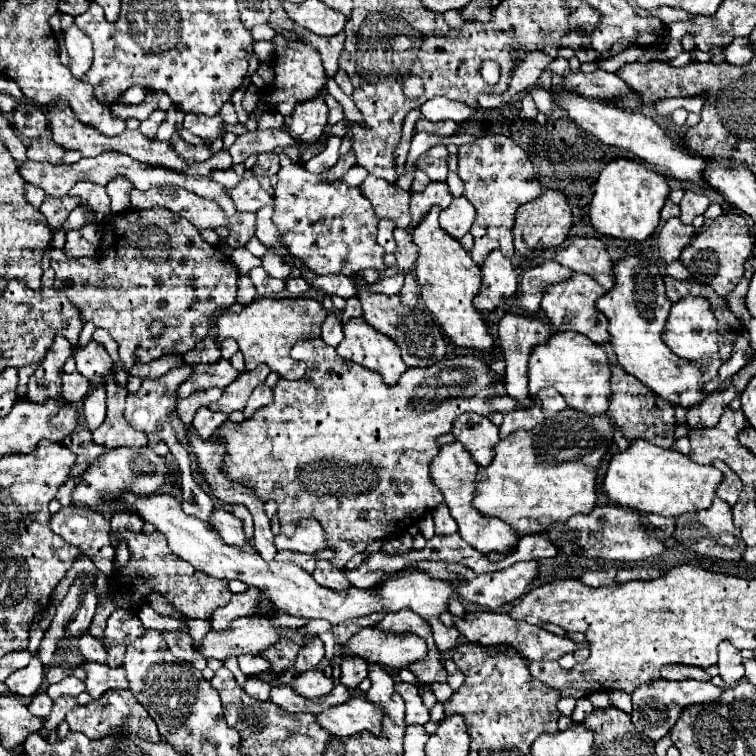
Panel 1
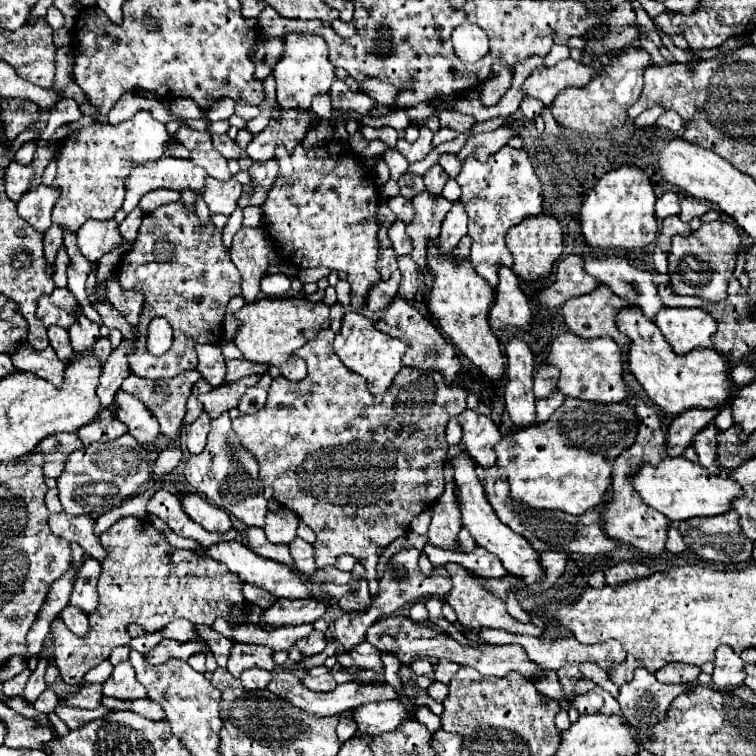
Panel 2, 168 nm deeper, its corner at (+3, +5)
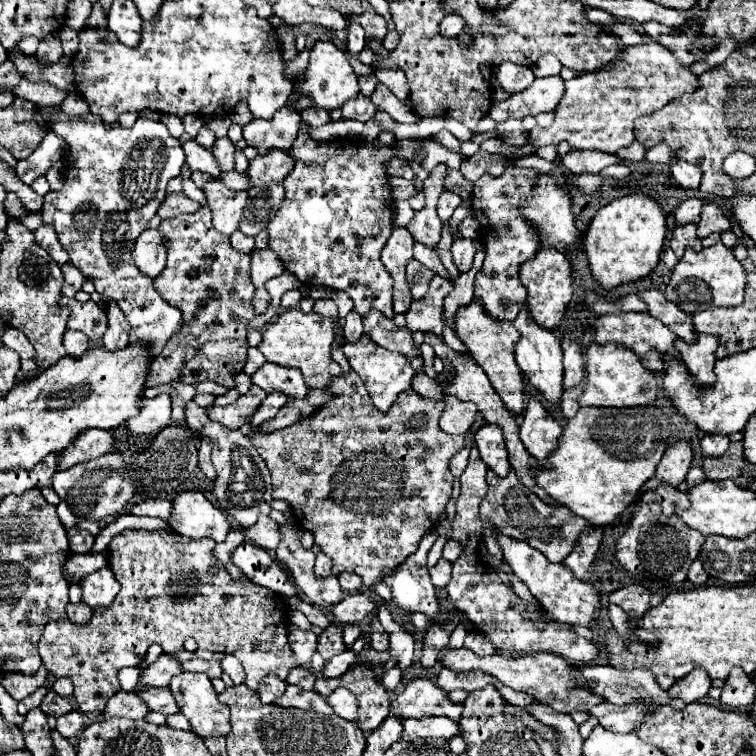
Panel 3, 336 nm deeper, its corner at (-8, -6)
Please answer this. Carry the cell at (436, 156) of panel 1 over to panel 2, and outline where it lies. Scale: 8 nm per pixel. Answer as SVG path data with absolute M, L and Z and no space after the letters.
M435 164L435 166L429 168L427 174L423 176L423 180L425 180L425 190L429 190L429 194L433 194L433 196L439 196L441 190L443 190L443 186L445 186L445 182L447 182L447 178L449 178L449 176L439 168L439 164Z

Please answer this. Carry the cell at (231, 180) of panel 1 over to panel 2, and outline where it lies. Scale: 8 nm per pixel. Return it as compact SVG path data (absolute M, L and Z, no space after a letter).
M193 150L189 154L189 158L195 164L203 166L211 178L217 178L217 180L229 180L231 178L231 172L227 168L227 160L221 154L217 154L215 150L211 150L211 152L197 152L197 150Z

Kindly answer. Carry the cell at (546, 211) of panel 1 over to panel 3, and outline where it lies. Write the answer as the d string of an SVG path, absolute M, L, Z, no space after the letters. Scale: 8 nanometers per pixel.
M548 247L548 249L538 249L536 255L532 259L528 259L522 267L520 267L520 281L522 285L526 287L528 291L528 309L530 309L530 315L536 317L536 321L542 325L542 327L548 327L548 329L554 329L560 325L560 319L566 311L566 305L570 303L572 299L572 267L570 267L570 259L554 249L554 247Z

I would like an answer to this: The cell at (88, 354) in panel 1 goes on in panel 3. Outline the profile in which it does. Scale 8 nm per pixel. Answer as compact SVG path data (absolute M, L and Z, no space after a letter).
M60 297L60 305L70 309L68 317L68 329L72 331L82 331L90 341L100 341L108 329L108 317L106 311L96 305L94 301L80 303L76 299Z

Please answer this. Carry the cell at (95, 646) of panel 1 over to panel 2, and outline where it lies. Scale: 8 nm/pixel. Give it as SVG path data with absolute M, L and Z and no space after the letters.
M65 606L63 612L61 612L61 620L67 624L67 628L71 632L75 632L77 636L85 636L87 630L89 630L89 620L87 620L87 614L81 612L81 608L77 606Z

